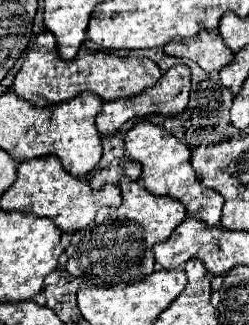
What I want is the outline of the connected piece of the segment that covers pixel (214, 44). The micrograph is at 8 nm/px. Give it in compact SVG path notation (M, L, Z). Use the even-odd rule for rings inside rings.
M201 31L191 39L177 39L163 47L171 57L191 59L205 71L221 71L233 61L233 53L225 47L217 31Z

